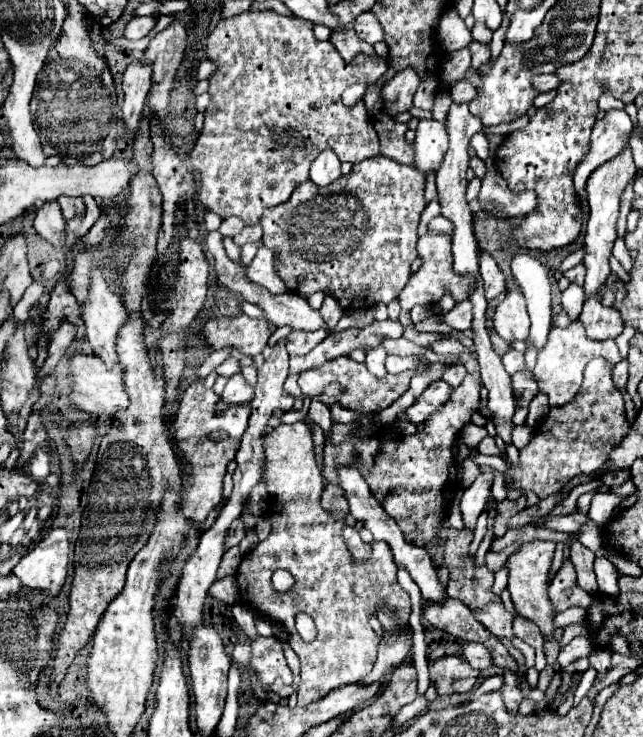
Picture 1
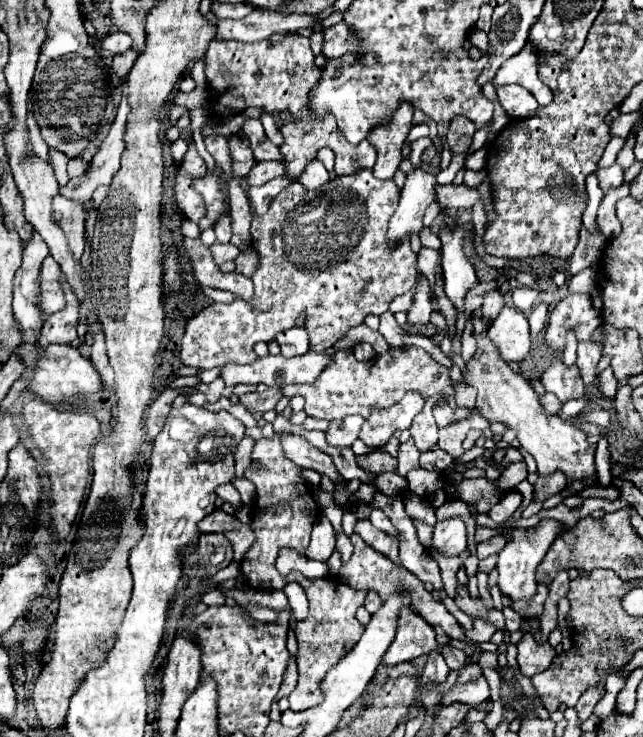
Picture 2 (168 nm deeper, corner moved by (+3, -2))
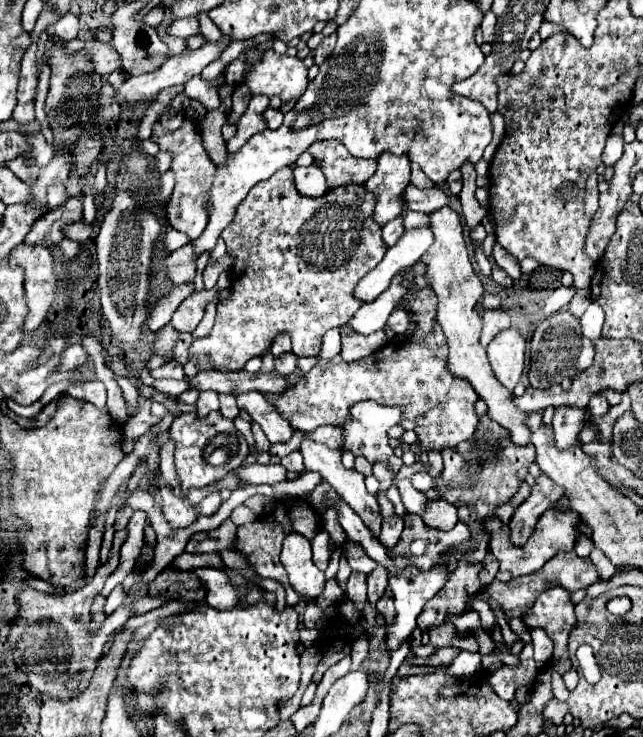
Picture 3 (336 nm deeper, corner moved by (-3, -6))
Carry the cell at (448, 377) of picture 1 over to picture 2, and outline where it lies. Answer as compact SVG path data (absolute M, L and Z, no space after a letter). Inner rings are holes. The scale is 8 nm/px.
M437 394L428 399L426 402L426 408L422 408L422 412L414 418L414 424L410 428L410 434L412 434L412 440L416 444L416 448L420 450L428 450L428 448L434 448L436 442L438 442L438 426L434 422L434 416L432 416L432 406L436 400L446 397L449 400L450 406L454 408L457 406L455 400L444 394Z

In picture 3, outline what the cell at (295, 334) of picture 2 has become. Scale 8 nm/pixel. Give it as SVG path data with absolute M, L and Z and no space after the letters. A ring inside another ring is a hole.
M282 354L276 358L276 372L280 372L280 376L288 376L296 370L296 354Z

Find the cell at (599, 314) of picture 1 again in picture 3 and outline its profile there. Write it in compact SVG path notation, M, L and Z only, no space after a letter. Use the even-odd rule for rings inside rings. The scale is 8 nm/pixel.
M594 394L590 404L588 404L588 412L592 416L604 416L608 410L610 410L610 404L604 400L604 396L602 394Z

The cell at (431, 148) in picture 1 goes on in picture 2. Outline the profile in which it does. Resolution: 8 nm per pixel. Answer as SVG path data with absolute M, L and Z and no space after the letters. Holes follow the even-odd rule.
M414 166L410 174L406 174L406 184L400 194L400 204L390 218L388 236L396 244L398 240L418 234L424 224L422 216L428 204L436 202L436 174L430 170L424 170L420 166Z

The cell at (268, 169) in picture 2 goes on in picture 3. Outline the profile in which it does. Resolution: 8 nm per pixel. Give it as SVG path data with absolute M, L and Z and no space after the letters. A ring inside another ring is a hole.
M318 166L294 168L294 180L292 168L284 172L286 174L280 170L270 180L256 184L236 208L236 216L230 226L220 234L220 238L226 242L228 254L234 258L230 296L218 304L216 324L210 336L194 340L190 346L190 362L184 366L188 378L194 378L202 370L220 366L240 370L250 358L260 356L262 350L270 348L278 332L288 332L292 336L292 348L296 356L316 356L322 336L330 328L348 324L354 312L362 306L362 302L356 300L352 292L362 276L376 268L386 252L380 234L382 228L372 218L376 202L374 194L368 194L364 186L358 184L328 190L324 174Z

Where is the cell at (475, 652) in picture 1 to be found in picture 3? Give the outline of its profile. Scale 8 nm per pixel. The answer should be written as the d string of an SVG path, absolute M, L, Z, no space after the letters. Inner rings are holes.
M382 565L376 566L370 574L368 574L368 602L374 606L378 602L378 598L384 594L388 586L388 571Z

